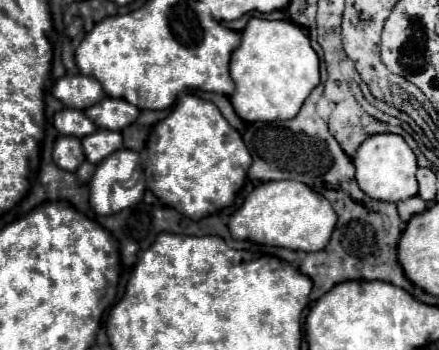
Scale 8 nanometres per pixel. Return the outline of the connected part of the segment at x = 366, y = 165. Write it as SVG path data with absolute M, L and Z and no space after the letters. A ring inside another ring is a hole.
M376 134L364 140L364 144L358 148L354 156L354 166L356 166L356 182L360 190L368 194L372 200L400 202L418 194L416 156L406 144L406 140L398 134Z

